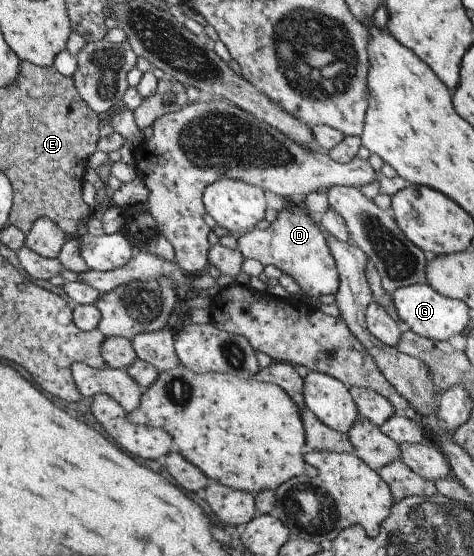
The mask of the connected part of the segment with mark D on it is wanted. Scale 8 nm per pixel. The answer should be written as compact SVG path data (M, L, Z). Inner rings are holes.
M289 203L278 211L277 218L263 230L252 229L241 233L238 240L239 252L244 258L259 260L263 266L273 264L283 274L288 274L299 284L301 291L311 296L336 294L340 276L335 259L327 244L326 234L314 215L304 205Z

